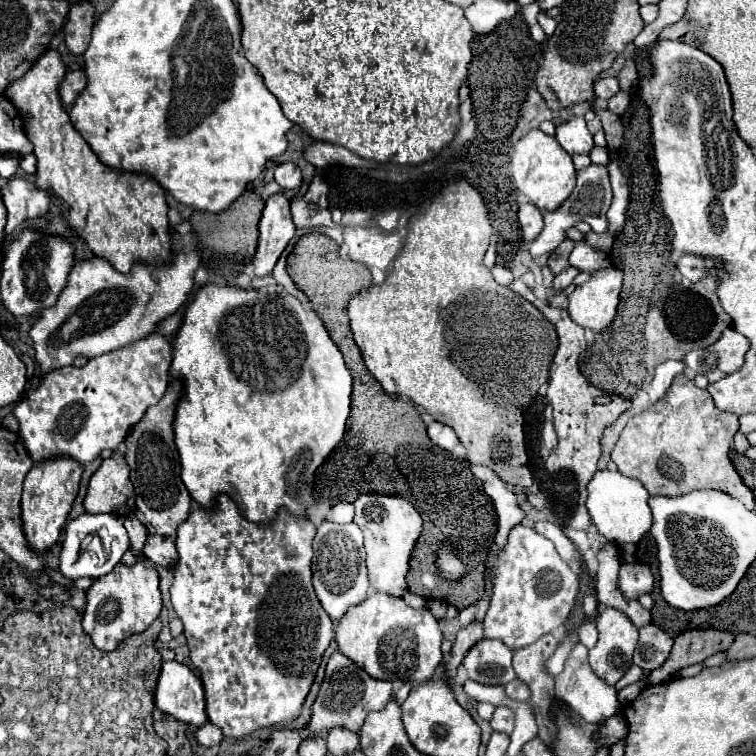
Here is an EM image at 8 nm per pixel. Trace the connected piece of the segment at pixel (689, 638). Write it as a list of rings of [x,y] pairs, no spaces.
[[[717,629],[685,631],[685,633],[675,637],[671,655],[665,661],[665,665],[651,671],[647,681],[653,683],[653,685],[669,681],[669,677],[675,671],[679,671],[679,669],[683,669],[687,665],[701,663],[707,657],[729,649],[731,643],[733,643],[733,633],[727,633],[727,631],[717,631]]]

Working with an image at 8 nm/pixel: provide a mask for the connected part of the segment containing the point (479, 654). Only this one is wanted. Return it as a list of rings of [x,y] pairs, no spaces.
[[[483,639],[465,655],[465,669],[469,679],[483,683],[483,685],[507,685],[509,681],[517,679],[513,665],[511,665],[513,651],[497,641],[497,639]]]

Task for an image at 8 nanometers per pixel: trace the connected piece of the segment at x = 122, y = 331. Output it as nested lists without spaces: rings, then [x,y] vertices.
[[[173,231],[171,239],[173,265],[169,267],[135,265],[133,273],[125,275],[113,269],[109,261],[93,257],[91,261],[81,261],[71,269],[67,287],[61,291],[57,305],[45,309],[29,331],[35,359],[43,375],[71,365],[79,355],[91,359],[139,341],[151,335],[161,319],[187,303],[187,295],[193,289],[193,275],[199,267],[199,253],[183,253],[181,249],[185,243],[197,241],[197,235],[179,235]]]

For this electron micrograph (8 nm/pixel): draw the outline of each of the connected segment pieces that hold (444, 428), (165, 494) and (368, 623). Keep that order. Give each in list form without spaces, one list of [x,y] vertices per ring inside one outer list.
[[[433,421],[431,425],[427,425],[427,433],[429,433],[431,441],[433,441],[435,445],[439,445],[441,449],[445,449],[445,451],[453,451],[455,445],[459,443],[455,431],[453,431],[449,425],[439,423],[439,421]]]
[[[171,379],[165,395],[161,401],[147,409],[143,419],[131,429],[129,437],[125,439],[125,461],[131,467],[131,481],[137,495],[137,509],[135,515],[147,527],[149,535],[143,547],[147,559],[161,567],[173,567],[177,563],[177,549],[175,549],[175,535],[177,527],[189,517],[191,497],[179,477],[179,453],[175,447],[173,437],[173,419],[175,407],[181,397],[181,379]]]
[[[373,593],[347,611],[335,631],[339,651],[375,679],[427,683],[441,665],[441,629],[429,609],[413,609],[401,597]]]

